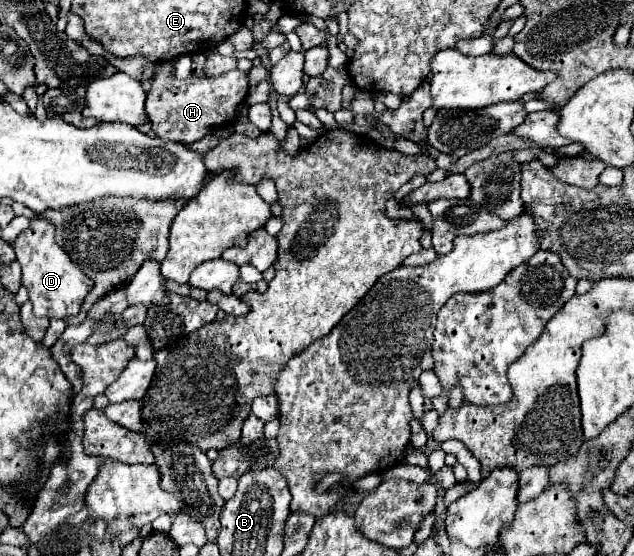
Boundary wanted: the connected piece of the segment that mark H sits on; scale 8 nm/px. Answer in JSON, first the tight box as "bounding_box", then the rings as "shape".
{"bounding_box":[145,62,249,144],"shape":[[[163,62],[159,64],[157,74],[153,78],[151,92],[147,94],[145,112],[149,114],[149,122],[159,138],[191,144],[207,136],[215,126],[231,122],[237,114],[237,106],[247,96],[247,90],[249,90],[249,72],[231,70],[221,74],[219,78],[191,76],[189,80],[179,80],[171,76],[171,66]]]}

